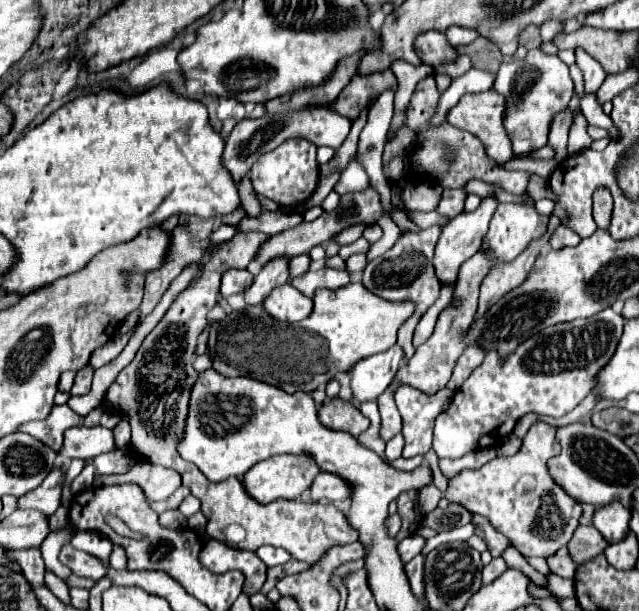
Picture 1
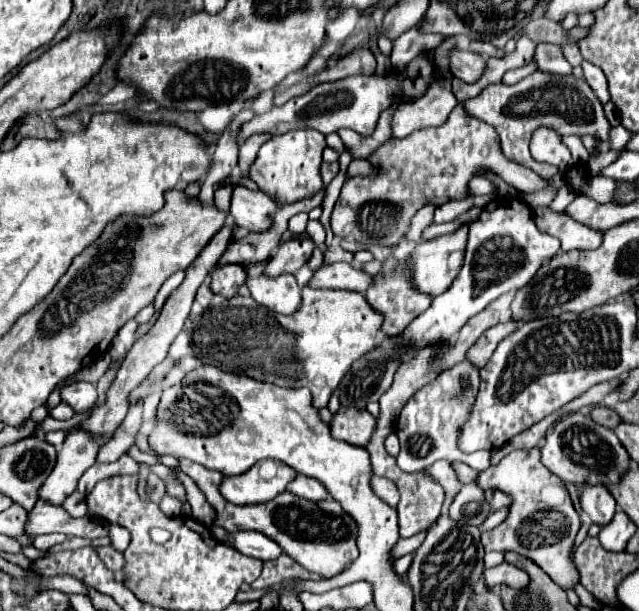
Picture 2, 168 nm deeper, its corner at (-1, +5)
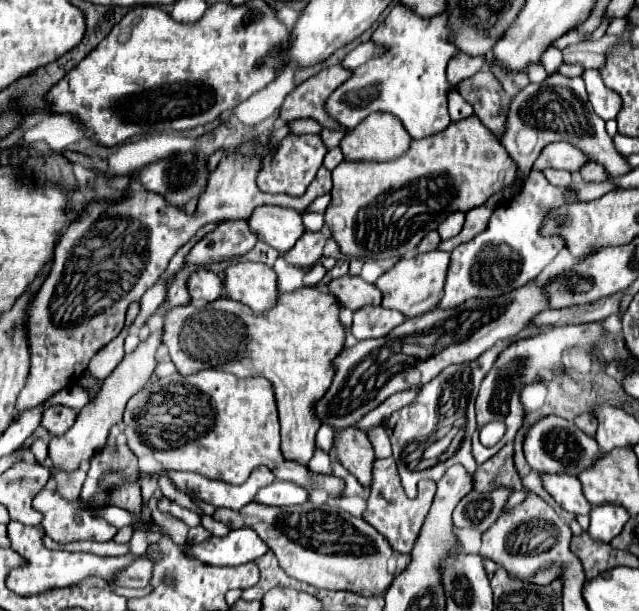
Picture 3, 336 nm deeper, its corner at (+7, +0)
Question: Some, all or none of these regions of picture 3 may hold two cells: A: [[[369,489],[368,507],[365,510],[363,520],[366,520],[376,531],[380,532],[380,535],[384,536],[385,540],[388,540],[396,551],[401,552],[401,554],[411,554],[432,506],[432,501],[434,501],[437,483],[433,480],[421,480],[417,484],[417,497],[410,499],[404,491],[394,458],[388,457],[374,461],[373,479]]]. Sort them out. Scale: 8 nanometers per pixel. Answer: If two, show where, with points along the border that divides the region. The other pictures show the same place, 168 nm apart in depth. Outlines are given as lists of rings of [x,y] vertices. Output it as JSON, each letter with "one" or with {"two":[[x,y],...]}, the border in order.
{"A":"one"}

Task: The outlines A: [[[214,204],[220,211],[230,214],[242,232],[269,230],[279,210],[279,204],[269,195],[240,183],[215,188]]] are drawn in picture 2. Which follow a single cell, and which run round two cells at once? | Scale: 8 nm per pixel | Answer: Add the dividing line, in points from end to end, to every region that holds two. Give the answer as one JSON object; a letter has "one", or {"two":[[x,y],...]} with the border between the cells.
{"A":{"two":[[231,186],[230,200],[229,213]]}}

